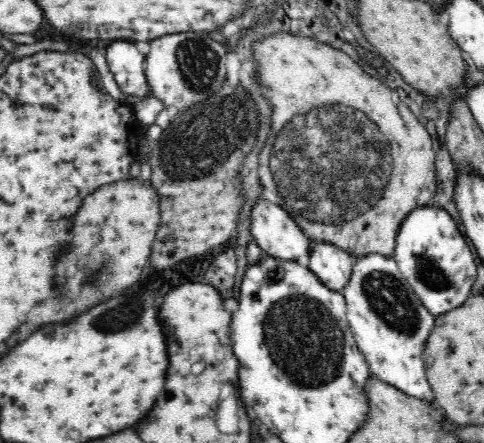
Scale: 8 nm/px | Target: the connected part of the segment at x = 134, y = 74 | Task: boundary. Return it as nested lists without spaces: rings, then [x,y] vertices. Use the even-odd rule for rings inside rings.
[[[115,40],[106,47],[105,53],[110,71],[123,93],[142,97],[149,95],[144,66],[146,55],[137,50],[135,43]]]

